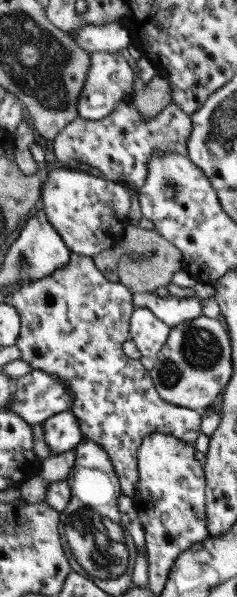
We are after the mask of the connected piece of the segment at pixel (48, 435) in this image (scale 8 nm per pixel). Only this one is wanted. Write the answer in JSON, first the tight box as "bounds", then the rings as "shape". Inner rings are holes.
{"bounds":[41,410,82,454],"shape":[[[70,410],[58,412],[41,422],[44,443],[50,454],[74,450],[82,441],[80,429]]]}

